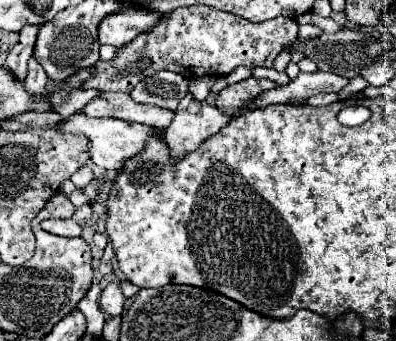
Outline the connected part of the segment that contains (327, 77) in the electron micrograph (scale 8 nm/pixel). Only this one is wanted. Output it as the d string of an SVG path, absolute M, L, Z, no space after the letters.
M301 72L295 80L291 80L287 86L279 86L275 90L267 90L263 94L259 94L259 98L255 102L251 102L247 110L253 108L263 108L269 104L289 104L289 102L303 102L309 96L321 94L321 92L339 92L349 84L349 78L337 76L333 72L313 72L313 74L305 74Z

